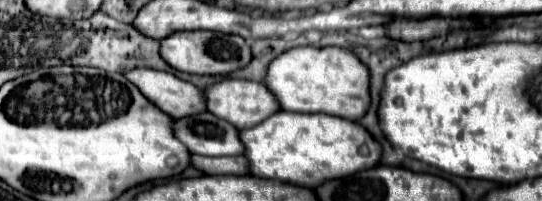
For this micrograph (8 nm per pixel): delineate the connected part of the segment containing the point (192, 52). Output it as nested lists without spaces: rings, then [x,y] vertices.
[[[177,32],[169,38],[161,40],[161,54],[163,58],[181,72],[199,74],[199,76],[227,76],[235,70],[245,68],[251,62],[251,46],[241,36],[219,34],[219,32]]]

